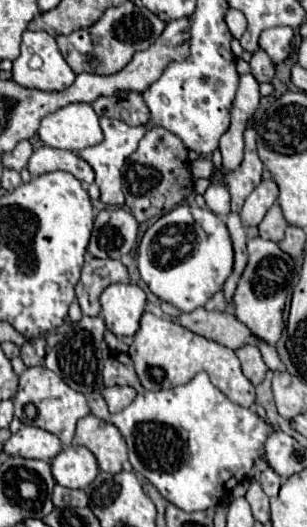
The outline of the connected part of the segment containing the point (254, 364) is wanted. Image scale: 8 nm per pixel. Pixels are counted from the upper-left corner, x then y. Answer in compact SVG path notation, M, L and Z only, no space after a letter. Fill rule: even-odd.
M245 345L243 349L237 349L235 353L237 353L239 361L241 361L245 377L253 385L259 385L265 379L265 373L267 373L267 365L265 365L259 349L255 349L255 345Z

